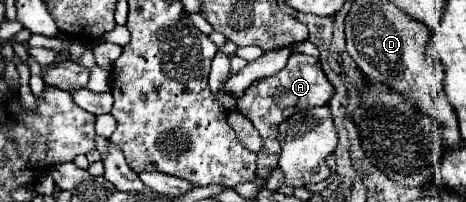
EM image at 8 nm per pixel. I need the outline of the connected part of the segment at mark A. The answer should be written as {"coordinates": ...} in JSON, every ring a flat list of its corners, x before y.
{"coordinates":[[293,52,289,56,289,62,285,64,285,68,281,72,277,72,275,76,263,78,254,82,243,94,243,100,239,100,236,108,239,108,241,114,245,114,255,130,259,132,259,136,263,138,263,146,257,152,257,174,261,178,267,180,269,172,277,166,277,156,281,152,281,146,277,142,277,126,281,120,289,118,291,114,299,112,299,110,307,110,313,106,325,106,329,102,329,98,333,96,333,86,327,80,327,76,321,70,321,64,317,58,313,56,305,56,305,54,297,54]]}

